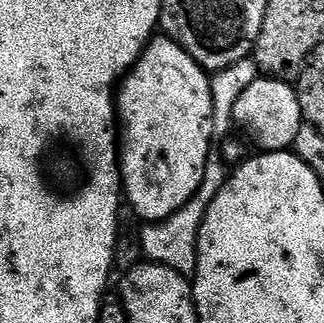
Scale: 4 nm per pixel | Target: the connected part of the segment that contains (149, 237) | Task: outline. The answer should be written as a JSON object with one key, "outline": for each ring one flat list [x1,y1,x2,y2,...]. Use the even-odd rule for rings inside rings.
{"outline":[[213,154,207,160,205,178,197,190,197,194,193,194,193,198,189,198,189,202,185,202,185,206,181,206,181,210,177,210,177,214,173,214,164,220,148,223,140,231,139,247,142,255,150,263,164,264,166,268,171,268,185,277,194,277,195,267,197,266,197,242,199,241,201,222,205,222,205,214,209,210,213,198,217,198,217,194,221,190,221,186,226,182,228,175,228,169,222,159]]}

